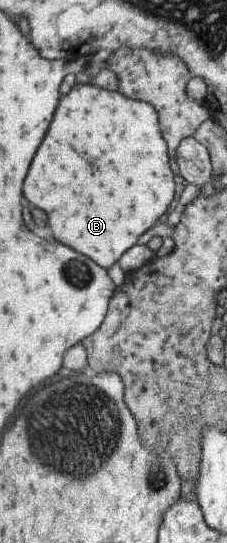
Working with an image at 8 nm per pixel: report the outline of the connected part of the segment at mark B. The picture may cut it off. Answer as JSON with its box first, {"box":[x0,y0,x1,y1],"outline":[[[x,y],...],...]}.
{"box":[22,84,174,269],"outline":[[[74,84],[56,105],[56,111],[52,115],[48,131],[46,131],[40,147],[36,149],[36,153],[30,161],[30,169],[28,169],[28,173],[24,177],[24,185],[22,185],[22,195],[24,195],[24,199],[28,199],[30,205],[40,207],[40,211],[44,211],[48,215],[50,231],[52,231],[52,207],[54,207],[54,211],[56,211],[54,217],[60,219],[60,221],[54,223],[54,237],[60,243],[64,243],[64,245],[80,251],[82,255],[90,257],[102,269],[106,269],[117,261],[126,249],[132,247],[138,237],[154,225],[160,215],[166,213],[168,205],[172,203],[172,195],[174,195],[174,180],[172,180],[172,177],[168,164],[167,145],[159,132],[155,109],[149,103],[124,97],[120,92],[111,88],[105,90],[96,87],[94,84]]]}

